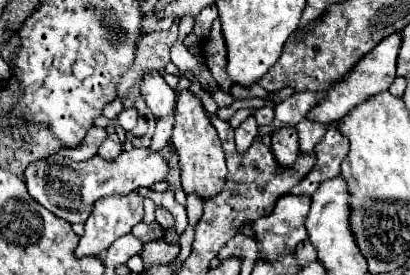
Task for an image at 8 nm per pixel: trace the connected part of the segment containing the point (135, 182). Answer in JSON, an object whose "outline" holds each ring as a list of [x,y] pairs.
{"outline":[[[150,149],[122,151],[120,157],[116,157],[116,161],[104,161],[100,155],[96,155],[80,163],[54,153],[28,165],[28,169],[24,171],[24,181],[28,193],[56,217],[68,223],[86,223],[94,201],[108,195],[126,195],[140,187],[148,187],[156,181],[166,181],[168,173],[170,167],[164,161],[164,157]]]}

